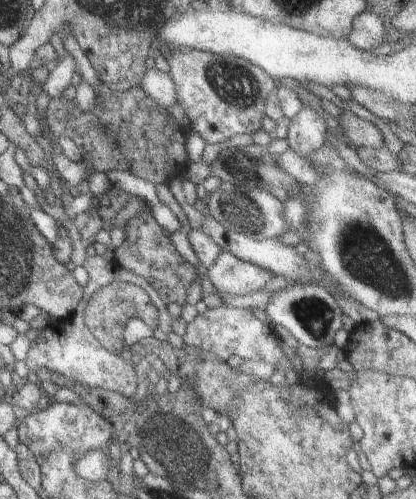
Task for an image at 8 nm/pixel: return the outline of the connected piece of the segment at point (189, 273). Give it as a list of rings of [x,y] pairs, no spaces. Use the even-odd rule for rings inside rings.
[[[143,208],[131,217],[124,225],[125,238],[110,254],[110,258],[122,269],[142,277],[156,294],[162,299],[162,303],[176,302],[179,306],[185,303],[186,289],[196,279],[192,266],[176,252],[170,235],[172,232],[162,229],[154,221],[148,208]]]

